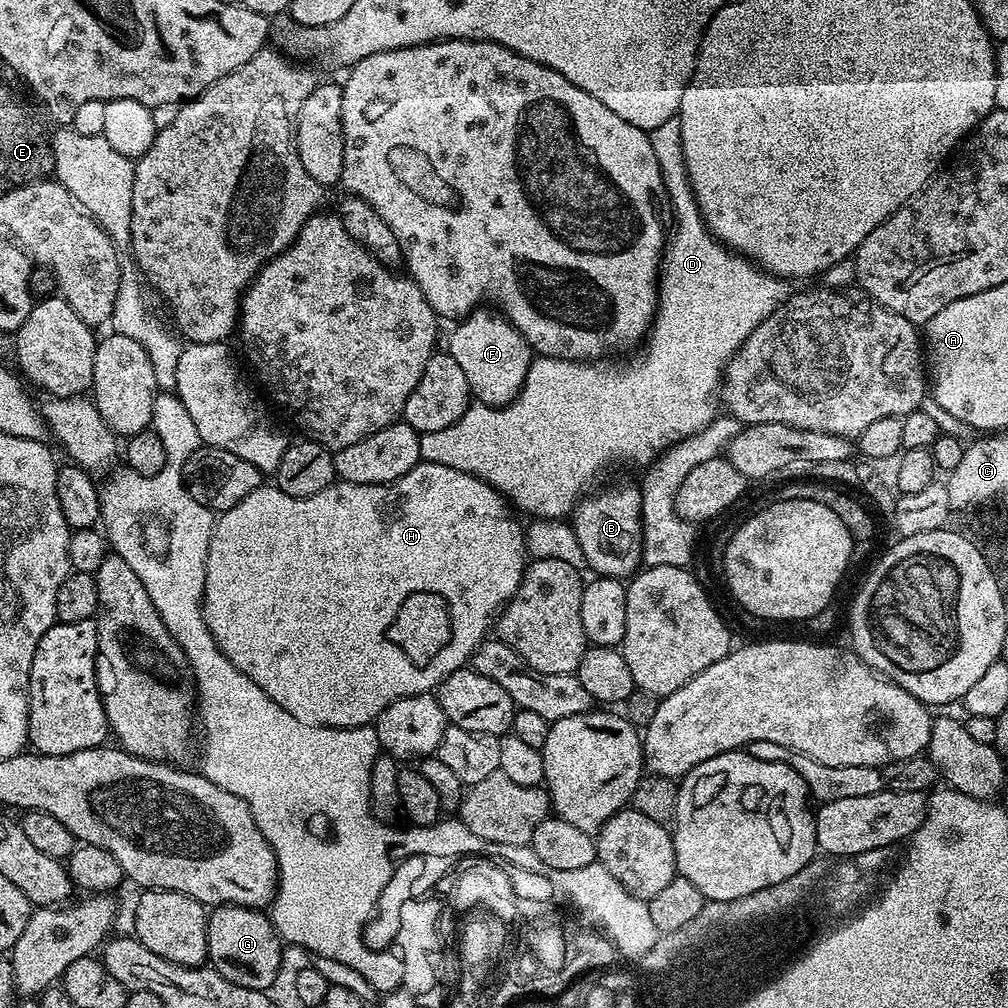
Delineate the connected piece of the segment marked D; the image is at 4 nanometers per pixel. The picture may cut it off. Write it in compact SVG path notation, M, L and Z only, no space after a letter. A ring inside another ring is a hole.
M679 119L670 122L662 122L651 132L652 145L654 146L654 158L658 158L658 166L662 170L664 179L664 191L667 203L676 211L676 229L671 229L666 240L666 247L660 265L660 275L658 277L658 303L656 305L656 316L652 319L651 329L643 345L644 353L636 356L633 360L624 360L621 364L608 364L612 362L589 362L587 360L563 360L553 356L537 355L532 363L528 365L528 373L524 379L522 390L516 395L515 400L511 400L504 408L492 408L489 404L479 402L473 403L458 418L454 426L446 426L446 430L437 432L426 432L420 437L420 458L421 461L430 464L441 464L457 468L463 472L468 472L472 476L478 477L482 482L486 482L496 492L499 492L509 504L515 506L521 513L529 512L529 517L542 520L564 520L580 503L582 497L589 491L588 488L596 480L596 475L603 470L607 464L616 464L619 460L633 460L639 466L647 465L656 459L657 455L669 448L672 444L684 440L688 436L698 434L716 419L718 415L718 397L722 387L722 373L728 366L728 361L733 354L740 349L740 345L750 335L755 328L762 323L766 317L773 312L779 304L784 303L790 295L790 284L787 280L756 267L751 260L741 256L727 248L712 235L712 231L704 224L698 210L698 202L692 193L692 187L688 181L688 171L684 165L684 155L682 154L682 134L680 133Z

